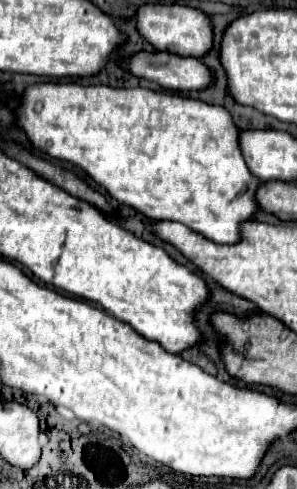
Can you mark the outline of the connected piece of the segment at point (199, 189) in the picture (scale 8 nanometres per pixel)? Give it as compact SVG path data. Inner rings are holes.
M43 83L43 85L33 85L33 87L29 87L25 91L23 105L19 107L17 125L27 133L29 141L33 143L35 149L39 149L39 151L43 151L43 153L47 153L47 155L51 155L55 159L69 161L69 163L81 167L95 183L103 185L113 199L139 209L141 213L145 213L151 219L157 219L157 221L179 221L179 223L187 225L189 229L205 235L207 239L211 239L215 243L225 243L225 245L239 243L241 241L241 223L253 219L253 215L257 211L261 211L261 205L257 201L257 189L259 189L259 185L263 185L263 181L249 173L249 167L247 167L247 163L243 159L241 145L239 145L239 127L235 125L233 115L221 105L209 105L209 103L199 101L199 99L159 93L159 91L151 91L151 89L143 89L143 87L113 89L113 87L105 87L105 85L83 87L83 85L77 85L77 83L63 83L63 85Z

